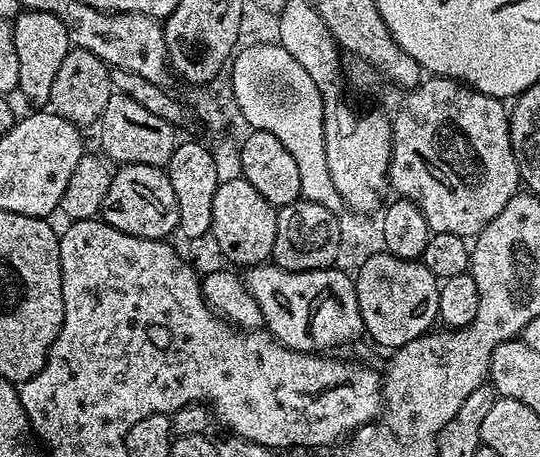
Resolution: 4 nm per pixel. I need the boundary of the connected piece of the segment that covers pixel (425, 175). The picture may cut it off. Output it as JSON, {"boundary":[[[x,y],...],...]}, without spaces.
{"boundary":[[[439,76],[425,77],[419,86],[411,87],[405,94],[408,95],[401,100],[396,115],[393,113],[390,118],[392,123],[392,155],[388,169],[389,187],[393,191],[396,189],[395,193],[399,197],[408,198],[414,204],[418,204],[418,208],[422,208],[422,216],[426,216],[426,224],[431,228],[432,233],[454,232],[454,236],[462,236],[466,240],[475,239],[476,235],[482,232],[482,228],[486,228],[486,224],[490,224],[490,220],[494,220],[494,216],[498,216],[498,212],[502,212],[502,208],[506,208],[506,204],[510,204],[510,200],[522,186],[518,160],[514,156],[510,140],[509,107],[501,99],[478,92],[454,78]]]}

